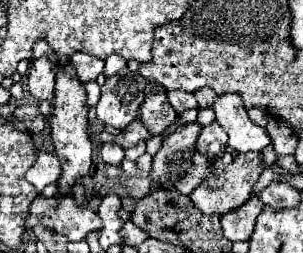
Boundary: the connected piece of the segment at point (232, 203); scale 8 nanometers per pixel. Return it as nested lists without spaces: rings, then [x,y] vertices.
[[[239,154],[223,172],[225,176],[221,178],[219,186],[207,186],[205,182],[201,182],[191,194],[195,208],[199,208],[203,214],[221,216],[237,210],[239,206],[243,206],[243,202],[247,202],[247,198],[251,198],[251,188],[263,172],[261,154]]]

